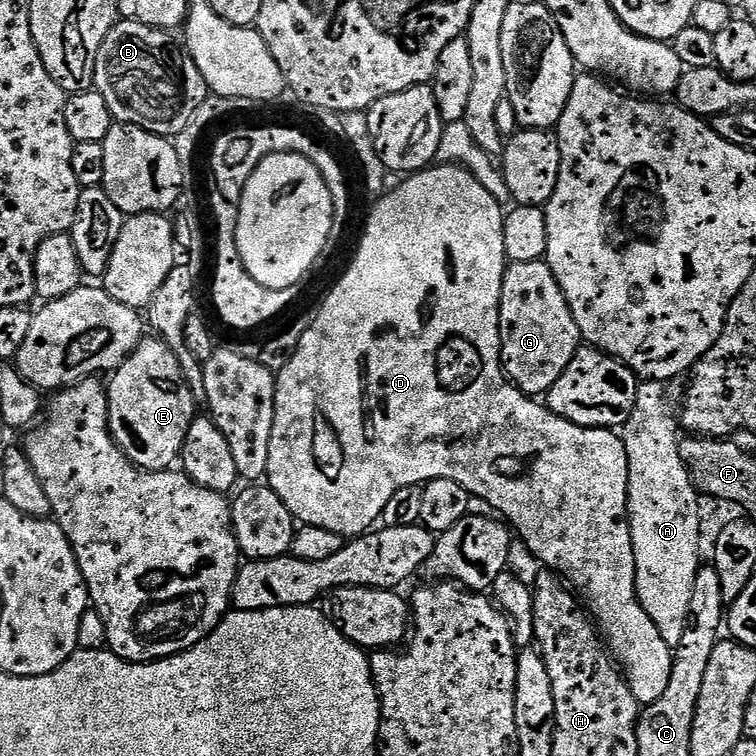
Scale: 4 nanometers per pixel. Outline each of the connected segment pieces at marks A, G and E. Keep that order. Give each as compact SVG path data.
M645 380L636 389L636 405L632 416L622 428L624 449L628 455L628 515L630 538L634 546L634 574L636 575L636 596L642 602L642 610L650 614L662 642L675 650L686 634L686 622L690 610L690 594L694 591L696 572L702 567L700 560L700 504L696 501L698 489L692 482L680 457L680 445L676 436L678 416L672 413L668 401L667 383L659 380Z
M544 260L509 263L500 295L500 362L504 375L527 396L543 397L581 347L570 306Z
M159 338L141 340L126 362L111 373L106 387L108 428L116 444L140 468L151 472L171 469L179 461L186 430L198 414L197 397L188 389L174 350Z

